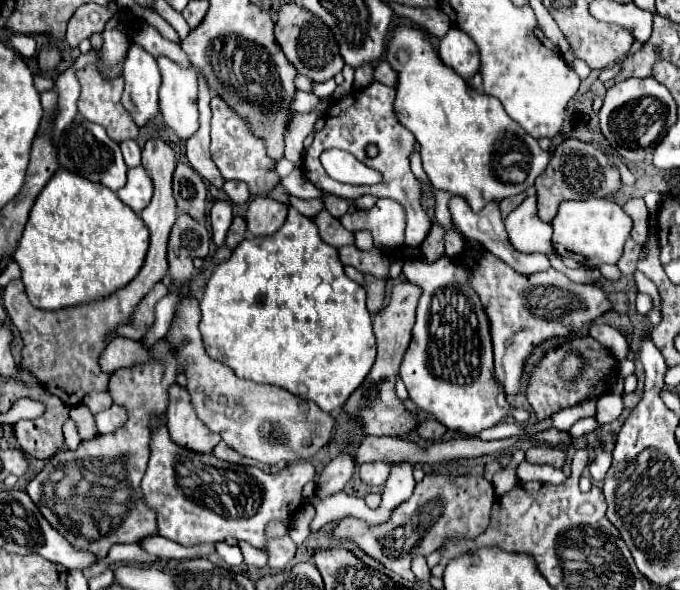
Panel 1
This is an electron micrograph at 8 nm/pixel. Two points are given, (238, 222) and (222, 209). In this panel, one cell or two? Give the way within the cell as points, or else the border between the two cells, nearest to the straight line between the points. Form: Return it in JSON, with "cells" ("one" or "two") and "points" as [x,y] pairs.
{"cells":"two","points":[[225,243],[227,232],[231,227],[234,217]]}

